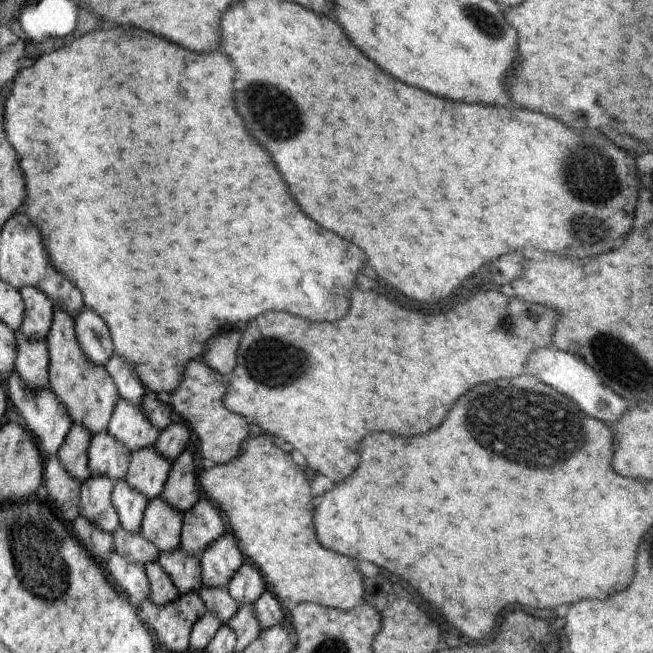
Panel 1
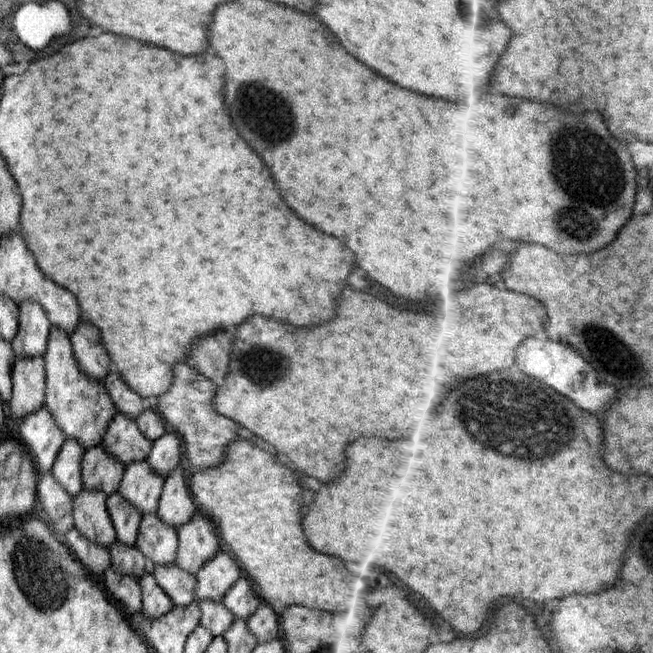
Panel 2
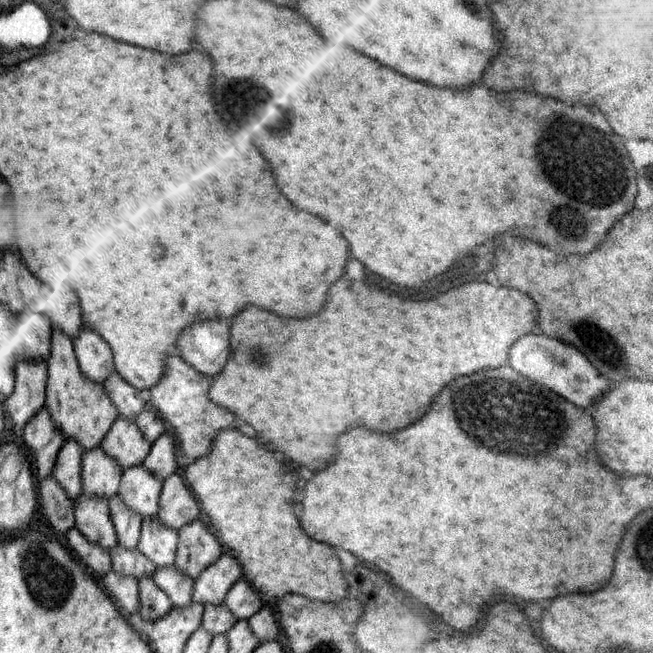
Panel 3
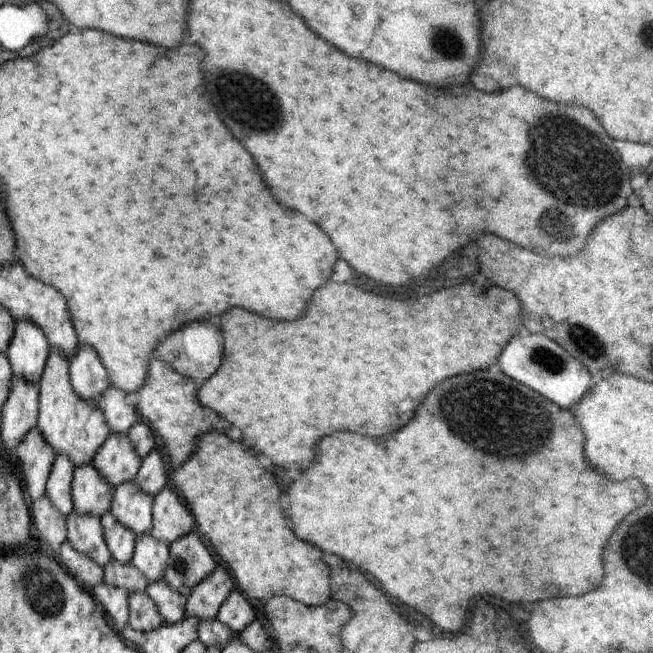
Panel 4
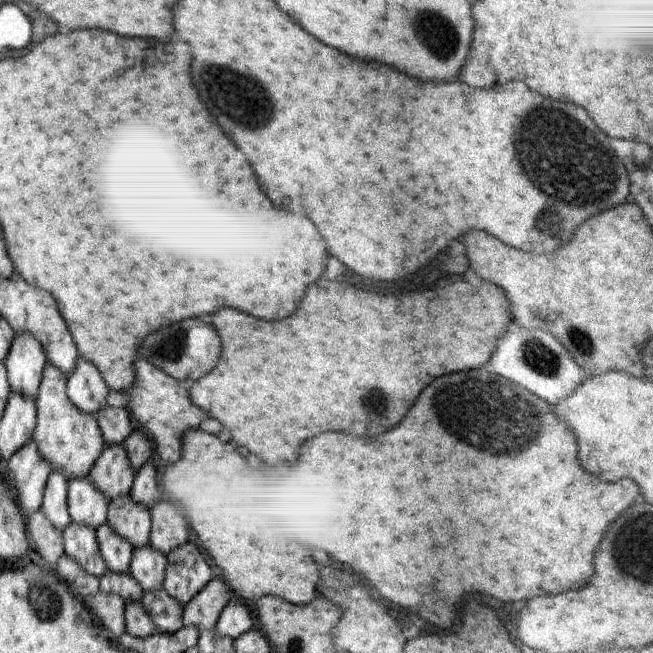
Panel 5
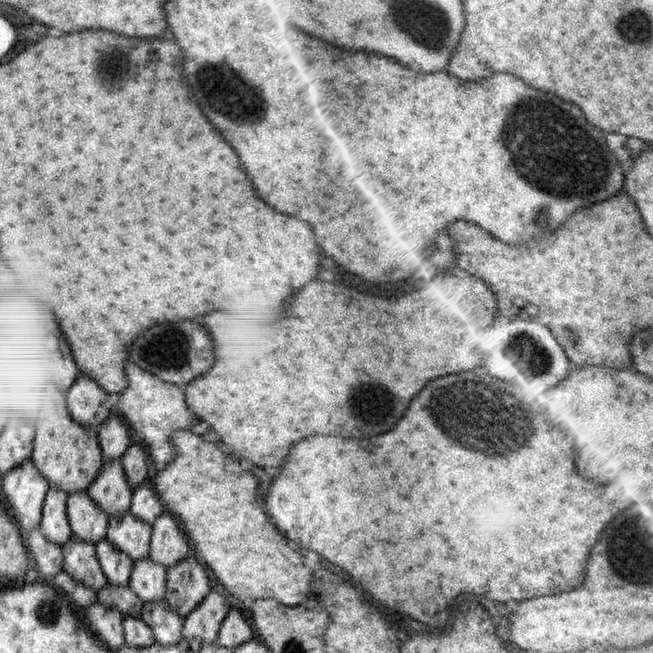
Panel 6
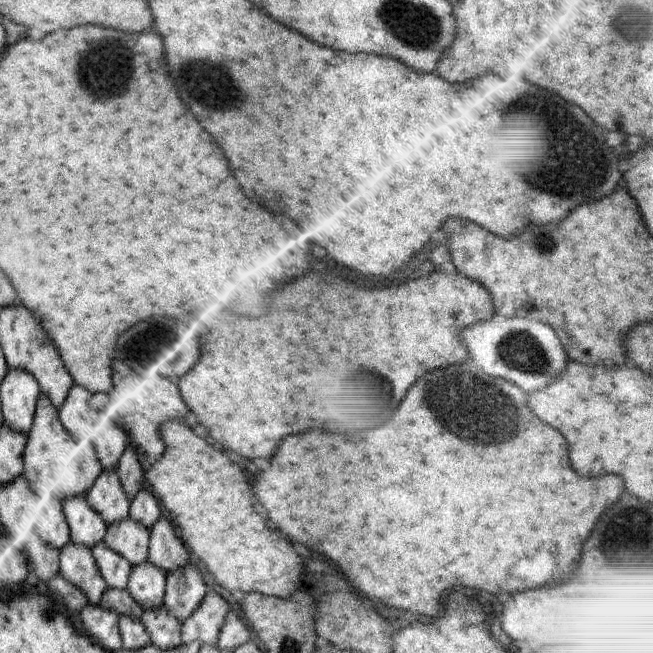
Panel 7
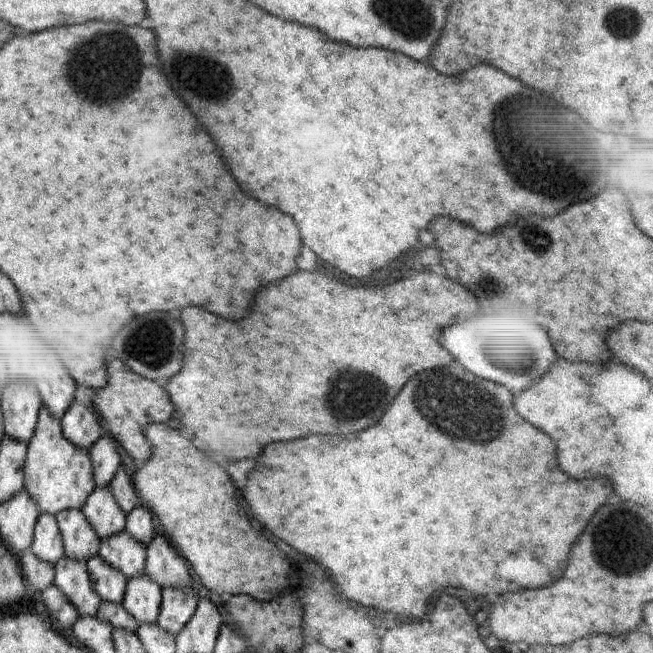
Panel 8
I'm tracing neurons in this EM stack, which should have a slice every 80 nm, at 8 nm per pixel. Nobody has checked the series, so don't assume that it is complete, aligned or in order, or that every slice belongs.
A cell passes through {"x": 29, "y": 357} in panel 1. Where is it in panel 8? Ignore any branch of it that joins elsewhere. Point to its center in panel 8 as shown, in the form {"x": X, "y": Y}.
{"x": 6, "y": 477}

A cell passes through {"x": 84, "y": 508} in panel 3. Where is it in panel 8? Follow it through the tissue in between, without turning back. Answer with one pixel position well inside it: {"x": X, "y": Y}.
{"x": 72, "y": 577}

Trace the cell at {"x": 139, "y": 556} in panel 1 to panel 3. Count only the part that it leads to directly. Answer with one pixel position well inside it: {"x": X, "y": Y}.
{"x": 128, "y": 562}

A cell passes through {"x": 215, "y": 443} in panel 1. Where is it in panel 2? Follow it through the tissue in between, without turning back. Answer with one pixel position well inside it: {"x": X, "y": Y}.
{"x": 188, "y": 408}

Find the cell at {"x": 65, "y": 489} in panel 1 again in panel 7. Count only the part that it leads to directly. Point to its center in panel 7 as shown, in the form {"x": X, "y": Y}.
{"x": 45, "y": 559}

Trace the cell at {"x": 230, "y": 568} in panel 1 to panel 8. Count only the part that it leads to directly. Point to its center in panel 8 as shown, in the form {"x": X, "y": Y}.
{"x": 199, "y": 636}

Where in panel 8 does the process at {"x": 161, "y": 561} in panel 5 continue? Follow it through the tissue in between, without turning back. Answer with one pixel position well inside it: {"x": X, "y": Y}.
{"x": 143, "y": 597}

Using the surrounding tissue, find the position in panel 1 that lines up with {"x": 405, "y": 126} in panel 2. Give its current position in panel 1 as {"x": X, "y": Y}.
{"x": 406, "y": 122}

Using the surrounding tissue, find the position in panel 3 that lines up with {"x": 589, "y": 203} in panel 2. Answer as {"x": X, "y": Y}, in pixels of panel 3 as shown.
{"x": 592, "y": 203}

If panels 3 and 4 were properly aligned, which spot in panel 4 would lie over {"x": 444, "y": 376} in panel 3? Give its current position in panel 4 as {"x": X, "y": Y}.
{"x": 440, "y": 380}

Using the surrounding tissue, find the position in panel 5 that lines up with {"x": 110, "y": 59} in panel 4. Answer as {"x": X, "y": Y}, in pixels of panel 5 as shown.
{"x": 110, "y": 59}

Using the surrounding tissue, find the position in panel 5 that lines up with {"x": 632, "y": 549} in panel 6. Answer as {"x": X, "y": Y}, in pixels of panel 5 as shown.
{"x": 629, "y": 546}

